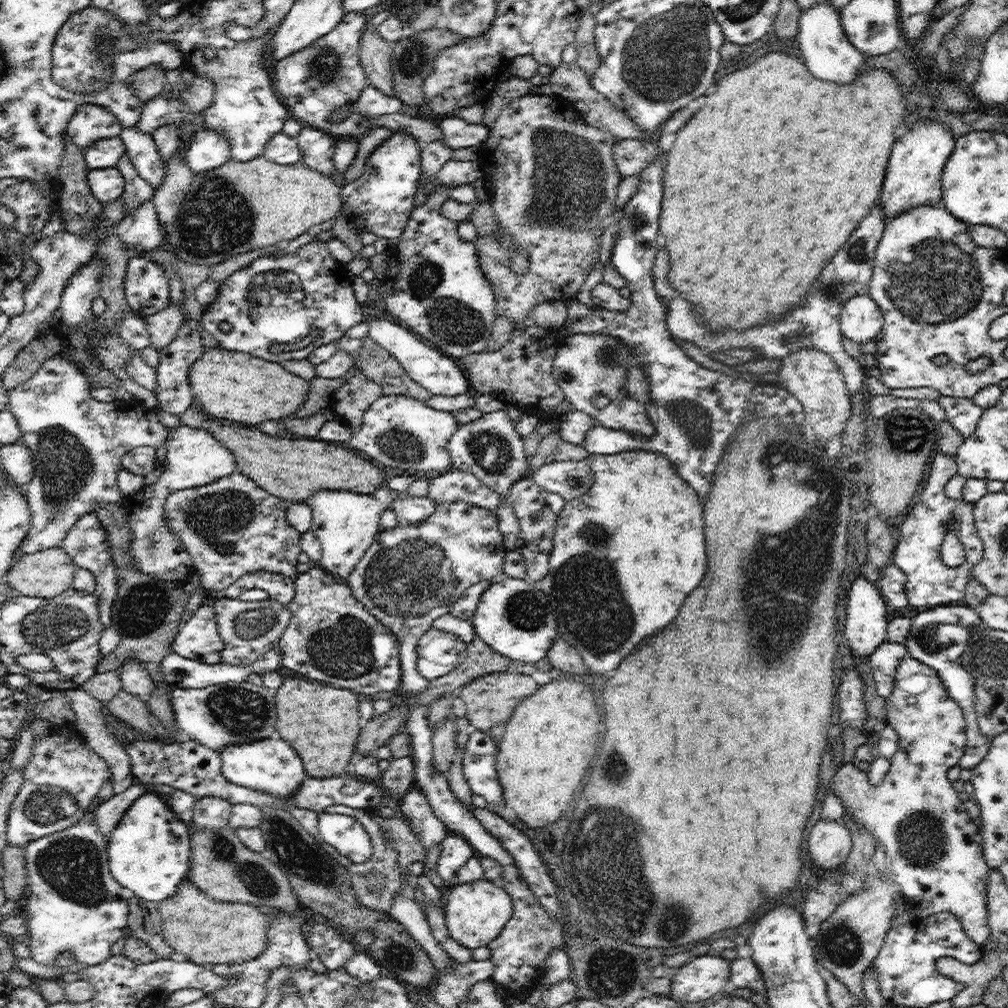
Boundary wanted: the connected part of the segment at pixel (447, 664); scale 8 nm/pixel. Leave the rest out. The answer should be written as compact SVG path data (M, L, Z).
M430 627L417 644L417 671L434 680L456 668L467 655L467 643L457 634Z

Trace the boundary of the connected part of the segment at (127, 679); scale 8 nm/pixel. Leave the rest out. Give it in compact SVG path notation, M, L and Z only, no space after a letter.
M129 658L121 664L120 678L123 689L135 694L140 700L148 704L151 694L157 689L146 667L135 658Z

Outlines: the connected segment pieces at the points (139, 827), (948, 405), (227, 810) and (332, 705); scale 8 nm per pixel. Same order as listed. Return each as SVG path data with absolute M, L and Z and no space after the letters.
M143 794L108 836L111 876L142 900L159 903L176 894L178 882L190 870L191 831L186 826L158 794Z
M941 396L937 401L943 406L945 419L952 423L952 427L963 438L972 436L983 416L983 408L980 408L972 399L968 398Z
M216 796L196 799L193 807L193 828L224 828L229 824L232 803Z
M295 673L283 678L282 685L275 692L276 710L278 710L276 730L296 752L300 752L298 756L304 760L306 775L323 779L339 777L346 773L346 766L352 754L355 754L354 746L363 725L358 710L360 700L359 695L348 689L332 688Z

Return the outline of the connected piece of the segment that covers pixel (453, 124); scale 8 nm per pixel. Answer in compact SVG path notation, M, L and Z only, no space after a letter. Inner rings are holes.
M446 116L439 120L444 133L444 142L452 149L464 147L482 148L489 135L489 126L483 123L470 124L462 118Z

